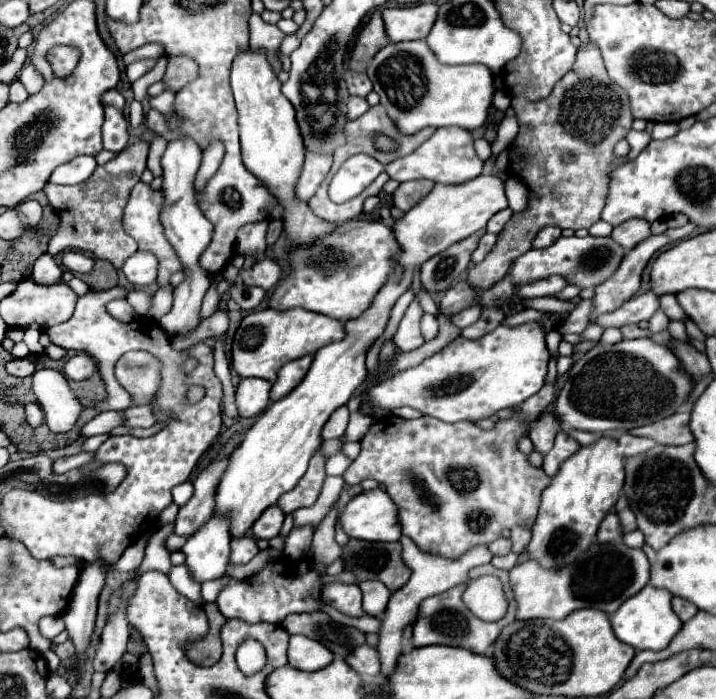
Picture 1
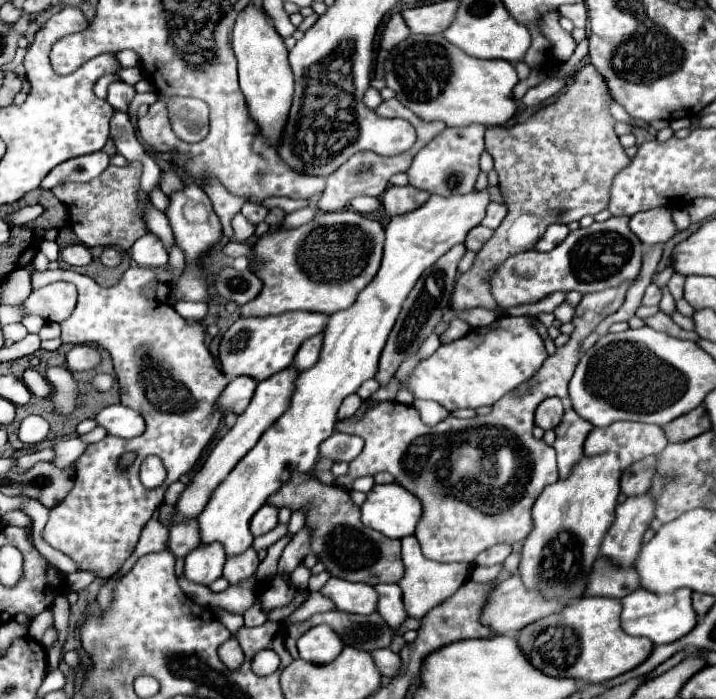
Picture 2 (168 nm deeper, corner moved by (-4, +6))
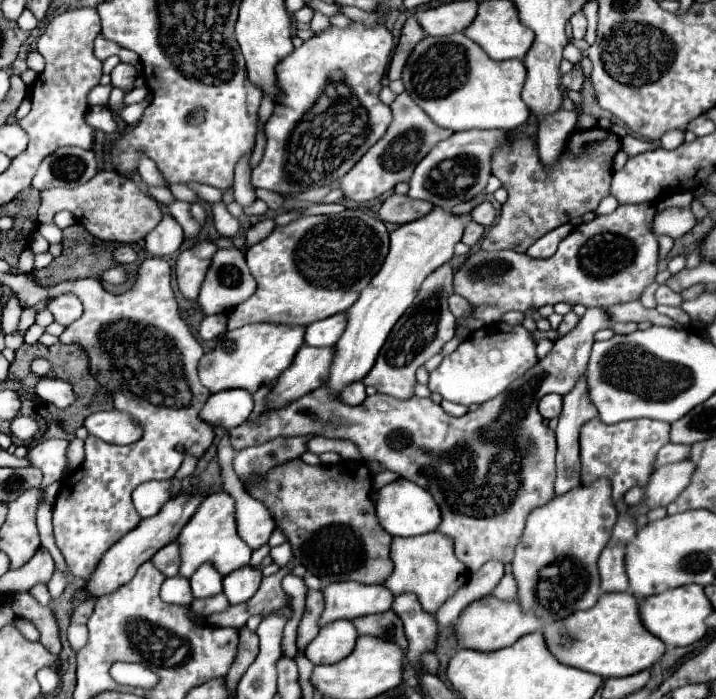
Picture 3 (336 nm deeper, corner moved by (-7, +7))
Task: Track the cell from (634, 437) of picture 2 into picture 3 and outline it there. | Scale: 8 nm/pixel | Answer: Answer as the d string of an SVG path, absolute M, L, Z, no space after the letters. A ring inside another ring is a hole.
M598 416L588 420L580 430L580 478L582 486L590 486L596 480L606 478L612 486L612 500L618 512L626 510L624 494L632 486L646 486L652 472L654 472L654 460L658 450L668 444L668 432L670 424L650 418L638 418L638 420L624 420L618 424L604 424Z

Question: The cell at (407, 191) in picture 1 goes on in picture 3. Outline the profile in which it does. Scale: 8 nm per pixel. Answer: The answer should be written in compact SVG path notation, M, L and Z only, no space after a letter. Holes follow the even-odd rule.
M392 194L382 202L382 206L378 210L378 216L380 216L382 222L402 226L402 224L414 222L414 220L426 216L430 212L430 208L434 208L434 206L426 200L414 200L410 196Z

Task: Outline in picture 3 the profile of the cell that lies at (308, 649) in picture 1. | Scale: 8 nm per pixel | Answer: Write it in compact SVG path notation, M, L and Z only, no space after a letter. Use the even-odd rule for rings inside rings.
M336 620L318 632L318 636L308 644L306 658L312 664L336 664L344 660L356 646L358 632L352 622Z

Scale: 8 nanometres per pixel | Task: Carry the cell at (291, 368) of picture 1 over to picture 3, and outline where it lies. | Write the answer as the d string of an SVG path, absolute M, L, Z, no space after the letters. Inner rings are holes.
M334 314L326 320L318 320L318 324L310 324L310 328L306 328L306 344L308 346L334 346L334 342L338 342L338 338L342 336L346 328L346 314Z

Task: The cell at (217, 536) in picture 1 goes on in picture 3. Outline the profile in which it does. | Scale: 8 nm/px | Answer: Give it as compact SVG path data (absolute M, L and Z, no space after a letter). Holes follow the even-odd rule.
M204 564L190 578L190 586L192 586L194 598L216 596L222 592L222 576L218 576L218 572L214 572L214 568L210 568L210 564Z

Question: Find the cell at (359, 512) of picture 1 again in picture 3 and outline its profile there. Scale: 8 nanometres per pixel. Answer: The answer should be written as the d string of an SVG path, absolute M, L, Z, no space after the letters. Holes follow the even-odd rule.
M398 478L396 482L386 484L380 490L376 512L378 512L378 520L380 520L382 528L392 536L420 536L426 532L434 532L438 528L438 524L442 522L440 508L434 502L434 498L430 496L430 492L426 492L422 486L418 486L406 478Z

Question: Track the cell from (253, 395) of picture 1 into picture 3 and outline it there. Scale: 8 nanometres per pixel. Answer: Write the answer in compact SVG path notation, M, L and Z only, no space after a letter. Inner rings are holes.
M226 390L220 394L212 394L204 408L200 410L200 416L210 426L222 426L226 430L240 426L246 422L252 414L254 402L250 392L242 390Z

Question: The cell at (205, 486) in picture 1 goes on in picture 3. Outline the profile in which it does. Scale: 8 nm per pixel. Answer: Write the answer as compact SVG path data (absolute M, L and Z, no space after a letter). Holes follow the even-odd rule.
M172 542L160 548L150 560L164 576L176 576L178 574L178 544Z

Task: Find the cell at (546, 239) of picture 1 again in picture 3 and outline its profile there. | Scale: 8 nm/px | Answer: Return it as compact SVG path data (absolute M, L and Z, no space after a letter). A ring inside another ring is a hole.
M572 224L558 226L556 230L552 230L552 232L544 234L540 240L536 240L536 244L534 244L532 248L528 248L528 252L526 252L526 254L528 254L530 258L538 258L538 260L550 258L550 256L556 252L556 248L558 248L560 240L562 240L562 238L566 238L566 236L568 236L568 232L570 232L572 228L574 228Z

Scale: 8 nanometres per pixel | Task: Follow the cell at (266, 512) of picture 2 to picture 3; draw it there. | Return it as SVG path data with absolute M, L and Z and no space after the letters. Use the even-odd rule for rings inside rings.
M224 436L218 446L218 462L222 468L222 488L226 492L230 492L230 496L236 502L238 536L252 550L256 550L268 542L268 538L274 530L274 520L270 520L270 512L266 512L266 506L262 502L254 500L242 488L242 482L238 480L238 476L232 468L232 458L234 458L234 450L230 448L230 444L226 444L226 436Z

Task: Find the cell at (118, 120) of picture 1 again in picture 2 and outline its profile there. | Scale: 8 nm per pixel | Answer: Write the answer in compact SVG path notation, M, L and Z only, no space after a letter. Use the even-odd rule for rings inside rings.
M117 81L117 83L111 83L111 85L109 85L107 103L109 103L115 111L129 113L129 105L131 105L133 97L135 97L133 85L127 85L127 83L123 83L123 81Z

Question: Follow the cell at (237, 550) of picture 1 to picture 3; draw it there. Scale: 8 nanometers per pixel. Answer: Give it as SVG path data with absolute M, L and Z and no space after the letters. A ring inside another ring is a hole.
M240 568L238 572L232 572L230 576L224 578L224 594L230 600L230 604L242 604L248 602L258 586L260 586L262 574L258 568Z

